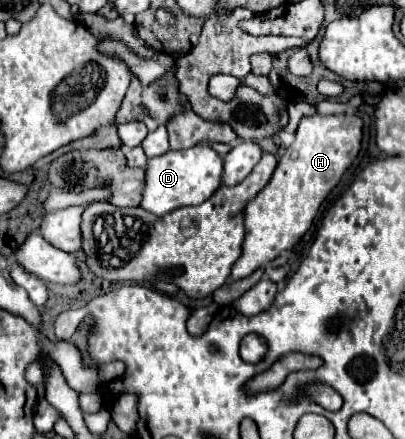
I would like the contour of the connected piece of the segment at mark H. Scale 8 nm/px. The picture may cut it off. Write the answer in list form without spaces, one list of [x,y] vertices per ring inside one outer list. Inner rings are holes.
[[[305,116],[299,122],[293,144],[279,158],[279,164],[267,184],[243,208],[245,240],[237,264],[233,264],[229,280],[241,280],[263,264],[279,256],[281,250],[293,248],[309,230],[319,204],[337,186],[343,172],[351,166],[361,148],[363,122],[359,116]]]

